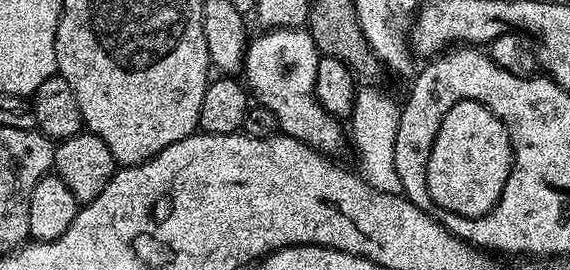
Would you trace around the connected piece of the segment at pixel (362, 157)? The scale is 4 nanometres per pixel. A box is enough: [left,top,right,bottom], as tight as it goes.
[349,85,402,194]

